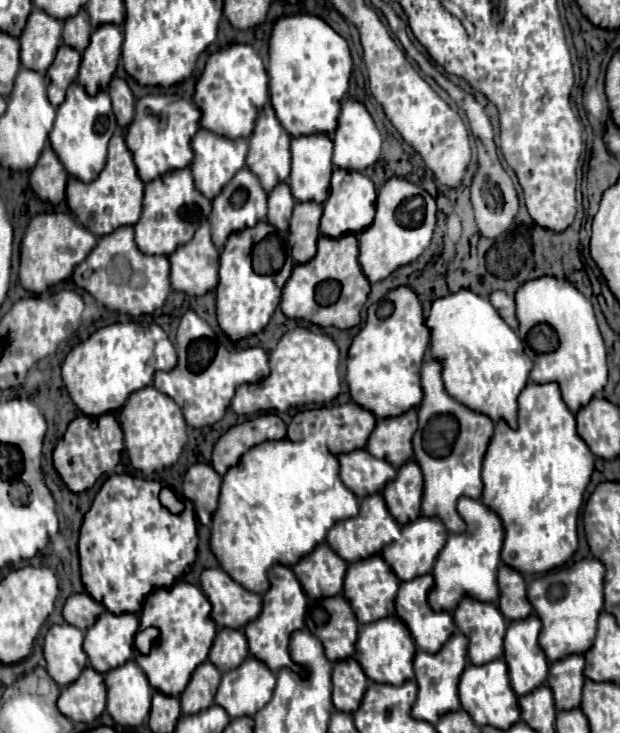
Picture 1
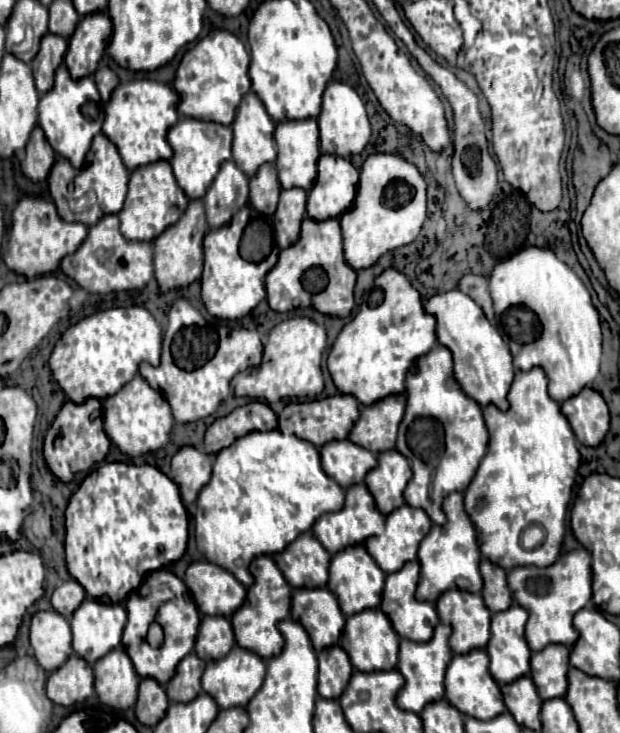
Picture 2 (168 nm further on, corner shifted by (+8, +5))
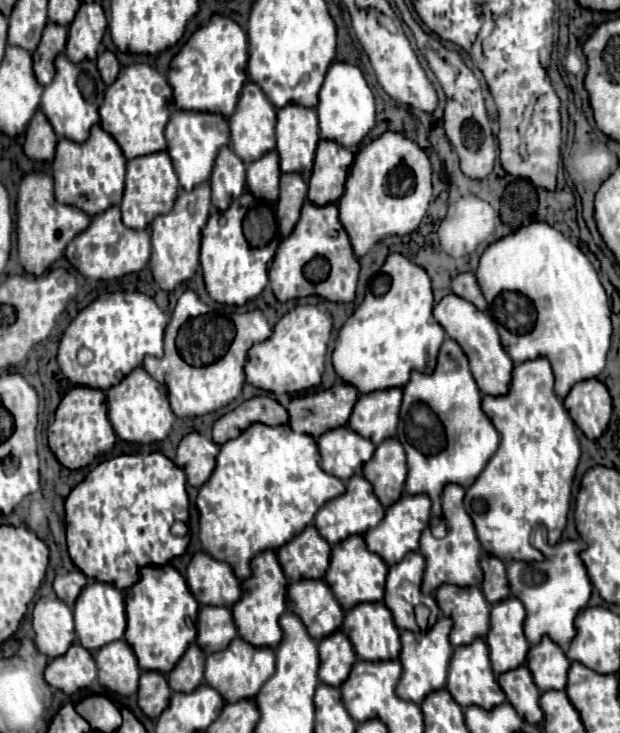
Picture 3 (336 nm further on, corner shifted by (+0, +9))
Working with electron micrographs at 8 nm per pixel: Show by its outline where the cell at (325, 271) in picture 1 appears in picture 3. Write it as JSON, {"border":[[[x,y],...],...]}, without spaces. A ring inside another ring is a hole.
{"border":[[[306,201],[292,233],[278,245],[268,267],[268,279],[278,301],[320,295],[336,303],[350,303],[356,295],[358,271],[358,257],[352,253],[348,233],[338,219],[338,207],[334,203],[320,207]]]}

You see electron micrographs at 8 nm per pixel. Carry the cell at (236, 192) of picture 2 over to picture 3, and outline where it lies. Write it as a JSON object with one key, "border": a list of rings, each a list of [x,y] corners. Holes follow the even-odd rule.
{"border":[[[228,145],[220,147],[216,155],[210,187],[212,203],[220,211],[224,211],[234,199],[238,199],[238,195],[246,191],[246,167]]]}

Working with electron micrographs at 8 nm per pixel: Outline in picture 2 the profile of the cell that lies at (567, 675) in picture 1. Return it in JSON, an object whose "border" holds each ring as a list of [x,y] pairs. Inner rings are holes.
{"border":[[[550,645],[550,647],[534,653],[530,675],[544,701],[566,695],[568,667],[570,667],[570,649],[568,647]]]}

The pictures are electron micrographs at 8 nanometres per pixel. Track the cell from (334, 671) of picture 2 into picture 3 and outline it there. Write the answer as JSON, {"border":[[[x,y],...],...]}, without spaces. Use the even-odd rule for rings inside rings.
{"border":[[[334,631],[332,635],[324,637],[318,643],[318,655],[320,655],[318,679],[332,687],[344,683],[346,675],[350,673],[350,667],[356,661],[356,653],[342,631]]]}

